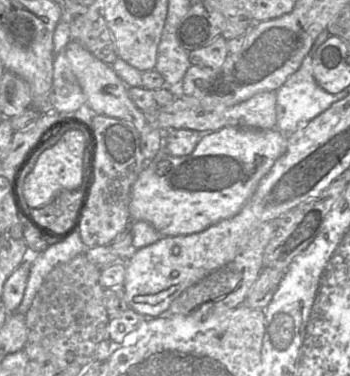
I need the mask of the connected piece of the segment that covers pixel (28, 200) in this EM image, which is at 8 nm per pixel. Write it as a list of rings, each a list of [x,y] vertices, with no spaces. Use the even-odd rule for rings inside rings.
[[[72,130],[55,146],[39,154],[33,169],[18,186],[21,199],[24,199],[26,205],[30,208],[41,208],[51,203],[61,191],[80,190],[86,179],[86,157],[89,147],[89,136]]]

